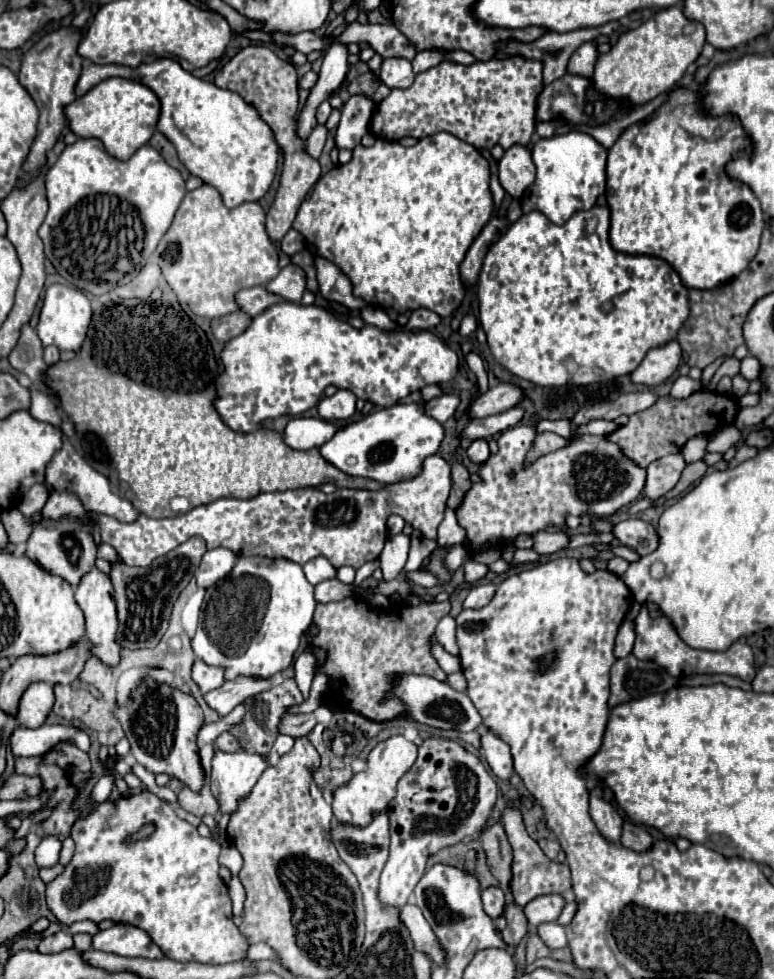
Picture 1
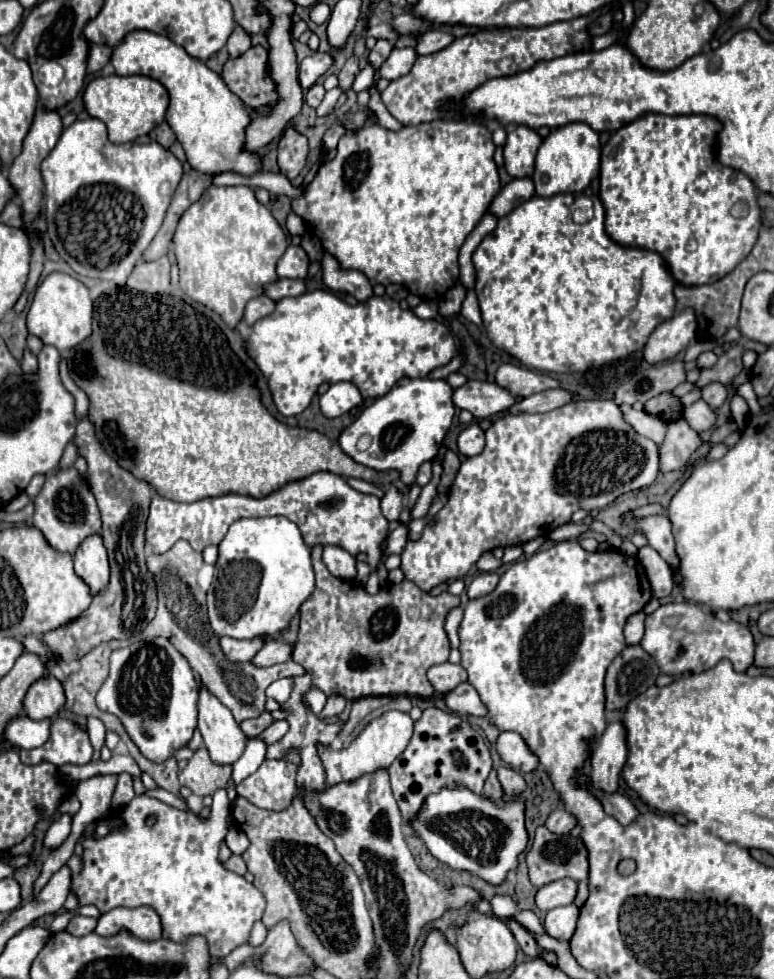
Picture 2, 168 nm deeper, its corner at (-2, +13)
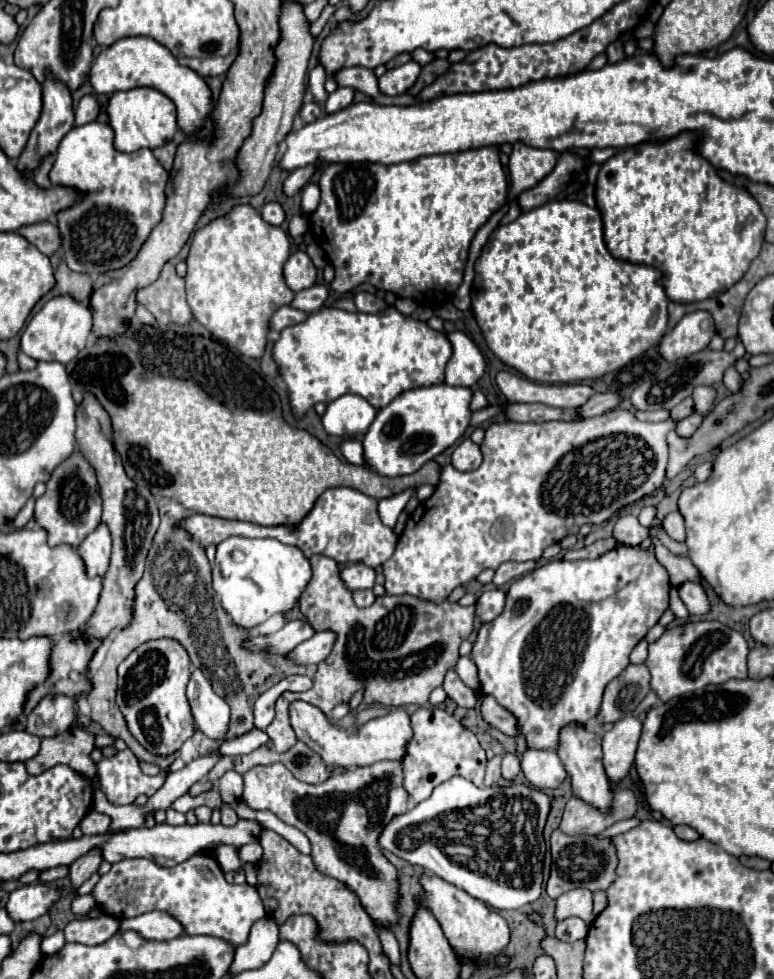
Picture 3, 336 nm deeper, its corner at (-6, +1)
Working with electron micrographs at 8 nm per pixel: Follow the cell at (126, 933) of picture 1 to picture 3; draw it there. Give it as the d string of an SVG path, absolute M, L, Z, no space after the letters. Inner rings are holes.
M156 910L136 918L120 920L120 930L134 930L146 940L172 940L184 932L180 922L176 922L170 914Z

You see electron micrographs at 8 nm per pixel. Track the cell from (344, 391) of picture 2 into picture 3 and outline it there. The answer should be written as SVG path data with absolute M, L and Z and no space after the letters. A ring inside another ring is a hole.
M344 394L326 406L322 424L324 430L332 436L352 438L360 434L364 436L374 416L376 408L372 408L364 398L356 394Z

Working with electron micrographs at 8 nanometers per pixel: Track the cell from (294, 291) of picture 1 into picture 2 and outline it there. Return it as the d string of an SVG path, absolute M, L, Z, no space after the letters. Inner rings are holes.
M290 244L284 252L284 256L278 260L278 276L280 278L306 278L308 274L308 256L302 250L302 246Z

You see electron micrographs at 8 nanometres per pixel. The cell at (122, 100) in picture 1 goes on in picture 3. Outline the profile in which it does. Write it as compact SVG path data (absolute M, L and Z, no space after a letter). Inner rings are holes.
M132 88L126 92L114 92L106 106L108 124L114 130L114 148L118 152L136 152L142 148L158 148L172 140L178 132L174 102L154 88Z

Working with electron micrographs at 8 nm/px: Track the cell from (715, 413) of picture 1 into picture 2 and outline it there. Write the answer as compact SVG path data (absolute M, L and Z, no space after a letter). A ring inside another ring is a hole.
M660 394L652 400L646 402L646 412L650 414L658 414L664 420L676 420L680 418L680 408L678 408L678 398L674 398L672 394Z

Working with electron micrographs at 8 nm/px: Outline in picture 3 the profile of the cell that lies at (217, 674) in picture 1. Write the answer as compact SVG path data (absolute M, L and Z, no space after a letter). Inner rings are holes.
M292 620L282 630L274 634L252 634L242 642L244 650L250 652L268 652L268 654L288 654L294 650L300 642L308 640L314 634L314 630L308 626L308 622Z

